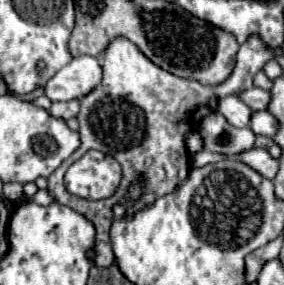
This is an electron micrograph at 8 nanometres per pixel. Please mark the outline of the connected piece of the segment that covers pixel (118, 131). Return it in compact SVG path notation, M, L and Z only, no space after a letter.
M124 37L114 39L108 45L108 49L102 55L102 69L104 69L102 83L80 101L78 133L82 145L78 153L72 157L78 157L80 153L86 153L90 149L114 155L114 159L122 165L122 183L118 185L116 193L108 199L102 201L80 199L68 193L68 189L64 187L64 171L70 165L68 161L62 165L62 171L52 173L48 177L48 189L58 203L76 209L96 227L94 263L98 267L110 267L114 263L114 253L110 253L110 227L114 221L112 207L124 201L124 191L138 173L144 173L150 185L148 191L142 195L142 199L136 203L136 213L152 205L156 199L172 193L172 189L180 185L178 175L182 171L182 157L186 161L190 159L184 143L186 133L196 131L200 127L200 121L204 121L204 117L208 117L216 109L218 97L212 93L212 87L200 85L198 81L180 79L156 67L148 57L144 57L144 53L134 43L130 43Z

